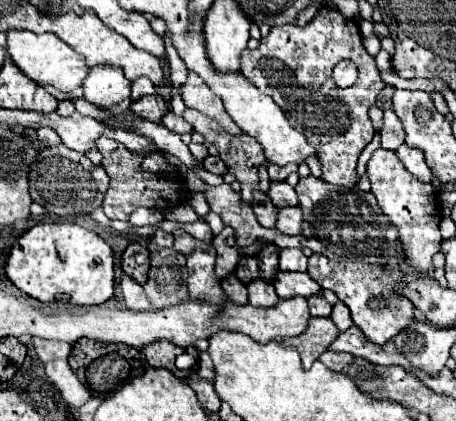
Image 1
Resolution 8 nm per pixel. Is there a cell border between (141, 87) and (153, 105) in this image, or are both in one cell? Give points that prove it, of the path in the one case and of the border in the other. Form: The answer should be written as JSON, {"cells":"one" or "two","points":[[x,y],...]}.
{"cells":"two","points":[[132,102],[138,101],[141,97],[144,97],[145,95],[156,94]]}

